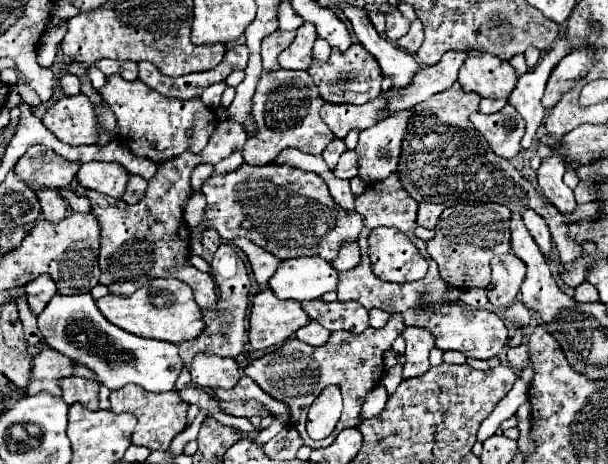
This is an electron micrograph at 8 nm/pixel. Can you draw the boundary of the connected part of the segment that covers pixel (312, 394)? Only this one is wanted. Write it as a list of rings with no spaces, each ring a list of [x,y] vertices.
[[[393,314],[389,318],[389,322],[375,330],[375,328],[367,328],[361,334],[353,334],[353,332],[335,332],[331,334],[331,338],[327,340],[327,344],[315,348],[309,346],[305,342],[299,342],[297,338],[287,340],[283,346],[279,346],[275,352],[265,354],[263,358],[253,360],[247,368],[245,374],[257,384],[261,386],[261,390],[265,394],[269,394],[271,398],[283,402],[289,406],[291,410],[291,424],[293,428],[301,434],[303,442],[311,448],[325,448],[329,446],[335,436],[327,436],[325,440],[311,440],[309,434],[305,432],[305,420],[307,420],[307,410],[313,404],[313,400],[321,394],[321,390],[325,386],[339,386],[341,394],[343,394],[343,416],[337,424],[337,430],[345,430],[345,428],[355,428],[361,418],[361,406],[365,402],[365,396],[381,382],[383,374],[385,374],[385,364],[383,364],[383,354],[391,348],[391,344],[395,342],[395,338],[403,332],[403,320]]]

